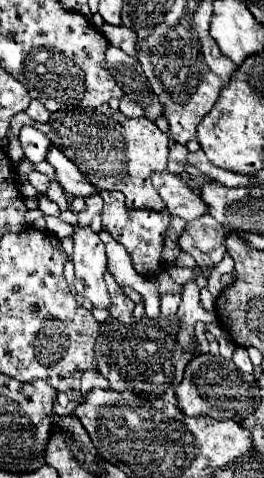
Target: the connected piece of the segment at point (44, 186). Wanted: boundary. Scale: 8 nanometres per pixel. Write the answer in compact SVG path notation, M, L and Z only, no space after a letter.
M32 172L32 174L28 176L28 182L30 182L40 194L44 194L44 192L48 190L48 186L50 186L50 178L48 178L46 174L40 174L40 172Z

